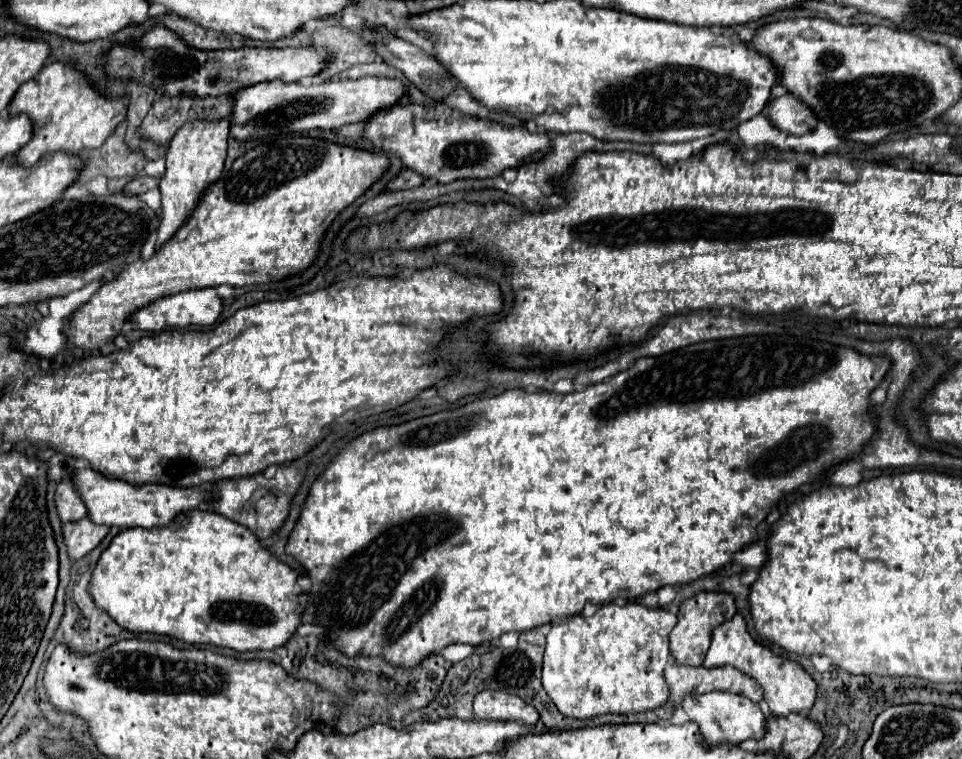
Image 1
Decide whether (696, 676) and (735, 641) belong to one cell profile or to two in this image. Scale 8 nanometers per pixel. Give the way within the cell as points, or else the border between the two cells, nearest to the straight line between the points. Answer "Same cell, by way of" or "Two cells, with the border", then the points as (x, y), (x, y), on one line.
Two cells, with the border (703, 665), (707, 668), (731, 665), (742, 671), (742, 673), (747, 673), (762, 686), (764, 700)

